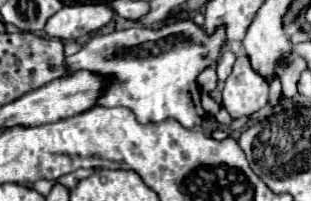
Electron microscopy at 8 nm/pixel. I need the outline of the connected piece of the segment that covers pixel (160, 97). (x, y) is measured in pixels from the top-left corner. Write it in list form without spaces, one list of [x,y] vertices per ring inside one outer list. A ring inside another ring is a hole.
[[[168,20],[168,22],[160,24],[158,28],[132,26],[122,32],[92,36],[78,54],[66,58],[66,64],[70,66],[72,72],[74,70],[92,70],[92,72],[98,72],[98,74],[104,74],[110,78],[110,88],[98,100],[100,106],[126,106],[134,112],[134,116],[138,118],[140,124],[162,122],[162,120],[174,118],[184,128],[198,128],[204,122],[206,112],[200,106],[200,88],[196,84],[196,76],[204,68],[216,64],[224,42],[226,42],[226,34],[224,34],[222,26],[216,30],[216,34],[208,36],[192,20]]]

